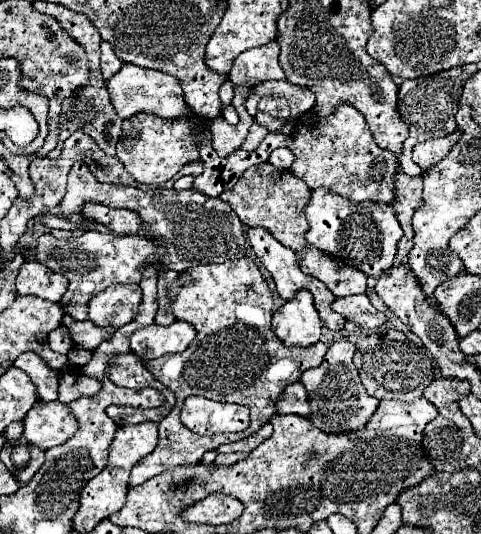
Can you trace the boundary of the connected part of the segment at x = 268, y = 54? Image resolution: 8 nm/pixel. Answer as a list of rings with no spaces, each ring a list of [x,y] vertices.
[[[271,41],[263,47],[255,47],[255,49],[245,51],[235,59],[233,69],[229,73],[229,81],[233,83],[233,87],[241,87],[241,85],[255,87],[255,85],[269,81],[269,79],[283,81],[285,73],[279,67],[277,57],[279,57],[277,41]]]

